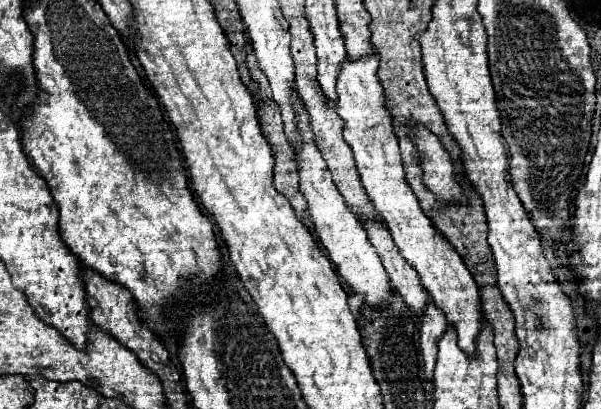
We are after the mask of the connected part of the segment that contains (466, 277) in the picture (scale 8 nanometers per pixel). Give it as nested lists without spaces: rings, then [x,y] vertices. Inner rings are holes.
[[[366,55],[360,59],[352,59],[346,57],[338,75],[338,85],[336,85],[336,93],[338,99],[334,103],[336,113],[340,115],[340,119],[344,121],[344,141],[350,145],[352,153],[354,153],[354,161],[362,179],[362,185],[366,189],[366,195],[370,197],[370,201],[374,203],[376,211],[382,215],[382,219],[386,221],[394,243],[400,249],[400,255],[418,271],[424,289],[430,293],[430,297],[434,299],[434,303],[446,313],[448,323],[456,329],[458,333],[458,345],[462,351],[466,353],[474,353],[476,347],[476,335],[482,329],[482,313],[480,313],[480,293],[476,287],[476,281],[472,277],[472,273],[468,271],[468,267],[464,265],[462,257],[456,253],[456,249],[436,231],[436,227],[432,225],[432,221],[422,213],[420,203],[416,199],[416,195],[412,193],[410,185],[406,183],[404,177],[404,167],[400,161],[400,147],[398,147],[398,139],[394,135],[392,129],[392,121],[390,121],[390,113],[384,107],[384,91],[382,85],[376,77],[378,71],[378,55]]]

